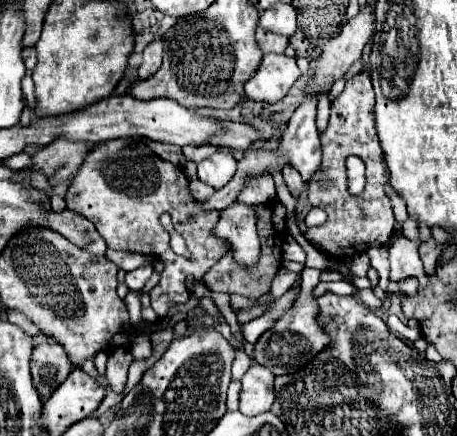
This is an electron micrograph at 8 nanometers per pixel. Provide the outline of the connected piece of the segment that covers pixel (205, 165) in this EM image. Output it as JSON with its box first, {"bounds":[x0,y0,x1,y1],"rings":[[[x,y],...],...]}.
{"bounds":[197,152,237,190],"rings":[[[215,152],[197,166],[199,180],[211,184],[215,190],[221,190],[237,172],[237,160],[229,152]]]}

